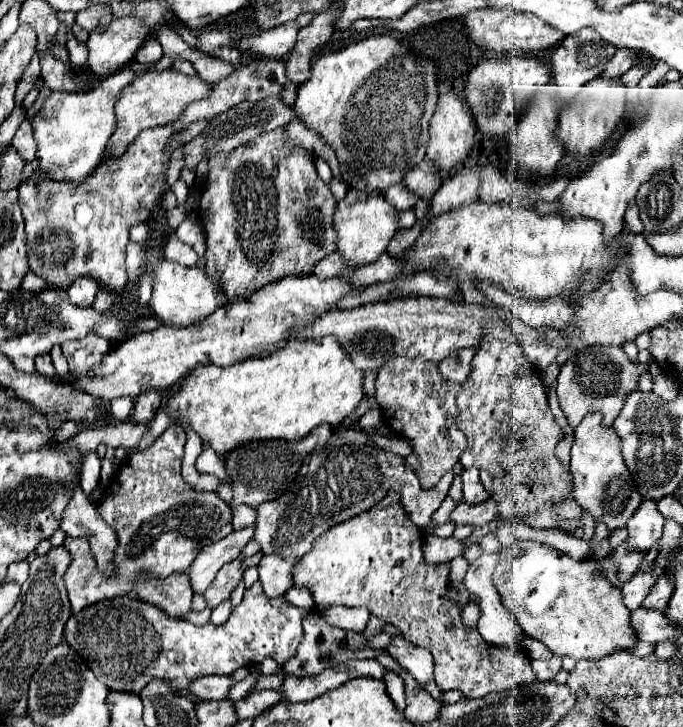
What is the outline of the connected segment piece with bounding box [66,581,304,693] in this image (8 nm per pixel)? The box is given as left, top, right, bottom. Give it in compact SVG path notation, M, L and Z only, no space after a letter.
M260 581L254 583L250 589L246 589L244 599L238 607L232 609L228 621L220 627L206 623L206 625L192 625L182 619L174 619L166 615L156 605L150 605L146 601L134 599L134 597L114 597L100 601L96 605L86 607L78 615L72 615L66 623L66 641L72 649L78 649L78 653L88 661L90 669L96 673L96 677L110 689L130 691L138 693L150 679L162 677L168 679L174 691L184 691L190 687L192 681L204 675L230 675L240 667L248 667L254 663L262 663L266 655L274 657L280 665L296 655L298 645L302 643L304 631L302 631L302 617L304 611L286 603L284 597L268 599L262 591Z

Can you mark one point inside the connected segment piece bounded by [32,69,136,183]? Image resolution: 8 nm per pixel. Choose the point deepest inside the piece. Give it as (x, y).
(72, 130)

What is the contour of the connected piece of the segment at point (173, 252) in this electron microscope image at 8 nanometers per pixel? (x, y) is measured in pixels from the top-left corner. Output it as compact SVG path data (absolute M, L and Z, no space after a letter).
M170 239L168 245L166 245L166 253L164 257L168 257L170 261L182 261L186 267L192 267L196 265L196 253L186 245L186 243L180 243L178 239Z

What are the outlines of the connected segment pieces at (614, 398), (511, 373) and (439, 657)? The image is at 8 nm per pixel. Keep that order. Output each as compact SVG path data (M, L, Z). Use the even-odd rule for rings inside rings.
M594 345L584 351L574 353L562 367L558 375L558 403L564 411L564 417L572 429L578 427L582 417L590 411L602 413L602 425L610 427L618 417L626 397L638 389L638 377L646 373L646 365L632 363L620 347L602 347Z
M492 321L486 325L486 333L472 361L472 377L462 385L458 393L458 427L468 437L468 447L464 449L460 463L464 469L476 467L480 469L480 479L490 497L498 503L500 515L506 519L520 519L528 527L534 529L564 529L566 519L562 519L556 511L558 503L572 497L574 479L568 467L556 457L556 445L564 439L560 425L554 415L544 393L544 385L540 387L541 370L527 361L522 347L512 341L512 331L504 321Z
M390 491L378 505L366 509L366 513L360 513L350 521L336 523L320 539L316 539L310 553L300 557L300 561L292 569L292 581L296 587L306 587L318 607L366 607L372 615L394 625L410 643L428 649L434 657L436 685L442 691L458 689L464 697L484 697L490 691L506 691L514 685L534 681L536 677L530 669L530 657L522 647L490 645L480 637L476 629L466 631L462 627L460 607L446 597L448 565L442 563L440 569L436 569L436 565L426 563L422 553L422 537L424 533L412 523L398 495Z

